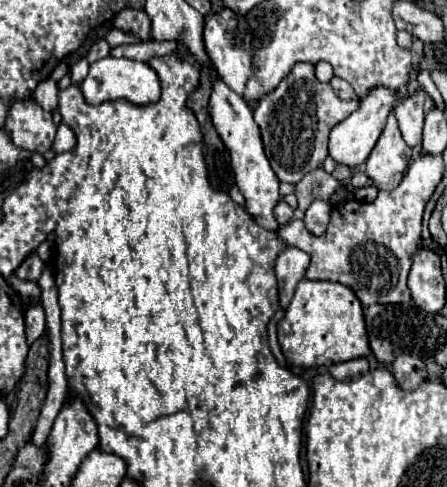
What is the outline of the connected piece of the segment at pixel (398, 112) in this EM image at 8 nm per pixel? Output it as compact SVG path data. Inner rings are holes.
M417 89L413 95L407 95L405 99L397 101L393 113L399 121L401 135L407 145L415 147L421 143L421 133L423 133L423 103L425 103L425 93L423 89Z

